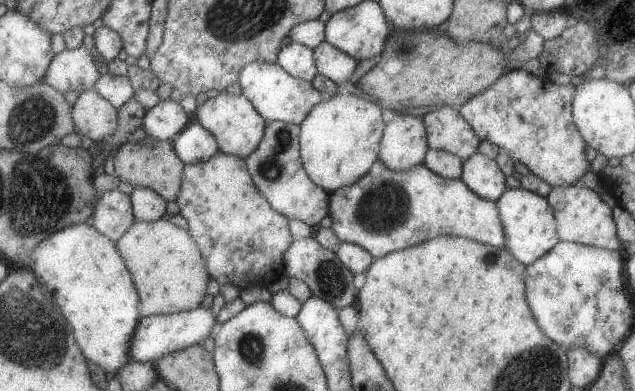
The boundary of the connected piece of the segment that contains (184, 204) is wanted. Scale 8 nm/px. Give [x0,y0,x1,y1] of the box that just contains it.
[175,152,294,290]

